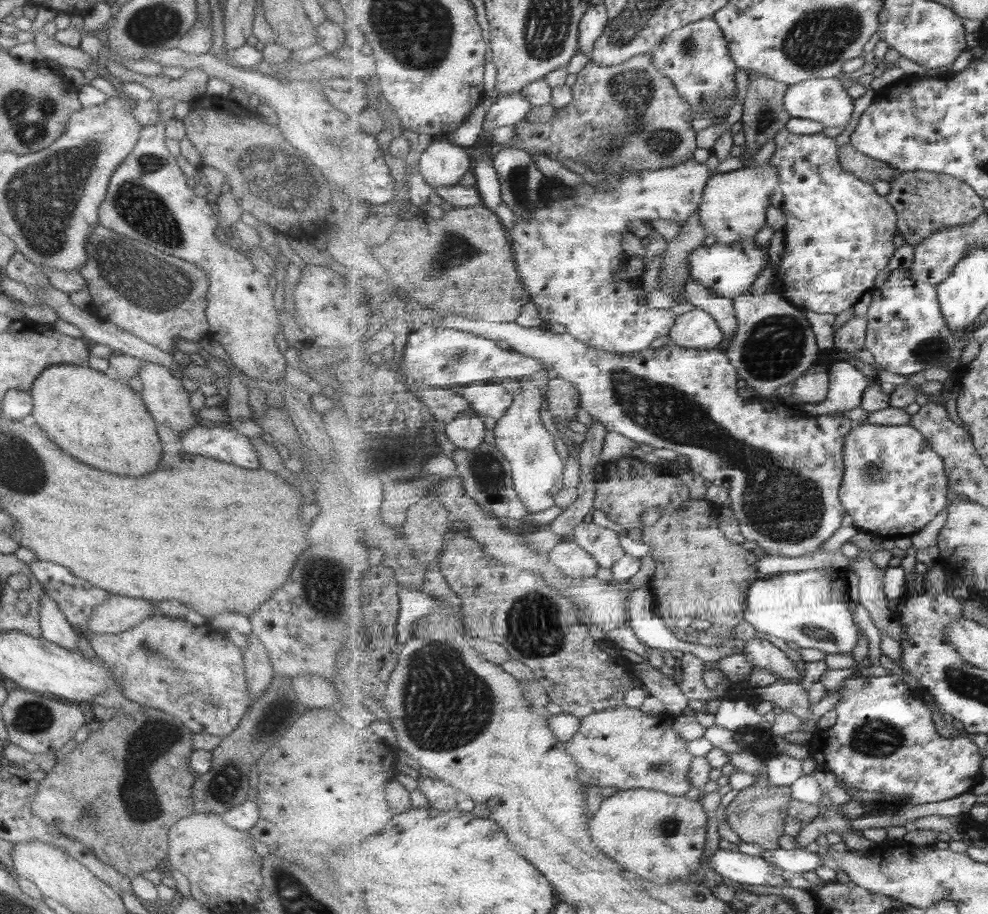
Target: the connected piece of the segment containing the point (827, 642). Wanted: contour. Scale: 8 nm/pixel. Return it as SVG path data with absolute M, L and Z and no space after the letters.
M820 568L761 577L750 588L745 620L754 624L758 631L777 636L786 642L795 642L801 648L818 648L828 654L853 654L860 644L861 635L854 614L846 603L847 583L848 570L840 568Z

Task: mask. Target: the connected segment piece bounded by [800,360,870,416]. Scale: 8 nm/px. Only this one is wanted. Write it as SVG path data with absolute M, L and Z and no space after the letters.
M838 360L830 366L831 391L826 401L803 403L801 410L810 415L827 415L862 407L864 394L870 387L868 377L849 361Z

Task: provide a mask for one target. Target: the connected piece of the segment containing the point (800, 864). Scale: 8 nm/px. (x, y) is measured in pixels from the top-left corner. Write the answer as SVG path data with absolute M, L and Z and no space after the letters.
M781 846L779 849L762 853L762 857L772 862L772 865L780 867L788 874L803 874L803 872L812 872L823 866L822 855L816 852L810 852L805 848L785 849Z

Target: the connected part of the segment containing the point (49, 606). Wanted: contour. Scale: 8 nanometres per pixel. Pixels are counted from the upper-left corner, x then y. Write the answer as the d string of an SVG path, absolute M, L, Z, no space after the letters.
M46 592L40 599L40 626L46 640L70 651L78 651L76 638L81 632L68 622L66 615L58 609L58 603L54 603Z

